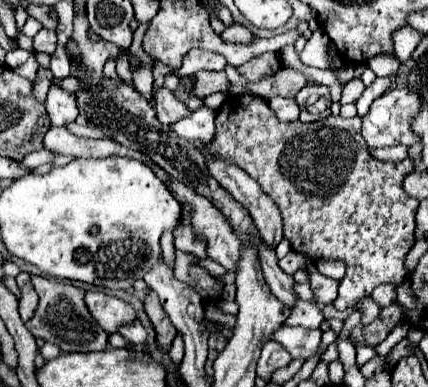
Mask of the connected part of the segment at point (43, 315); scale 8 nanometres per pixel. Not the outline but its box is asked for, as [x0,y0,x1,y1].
[27,274,107,352]

